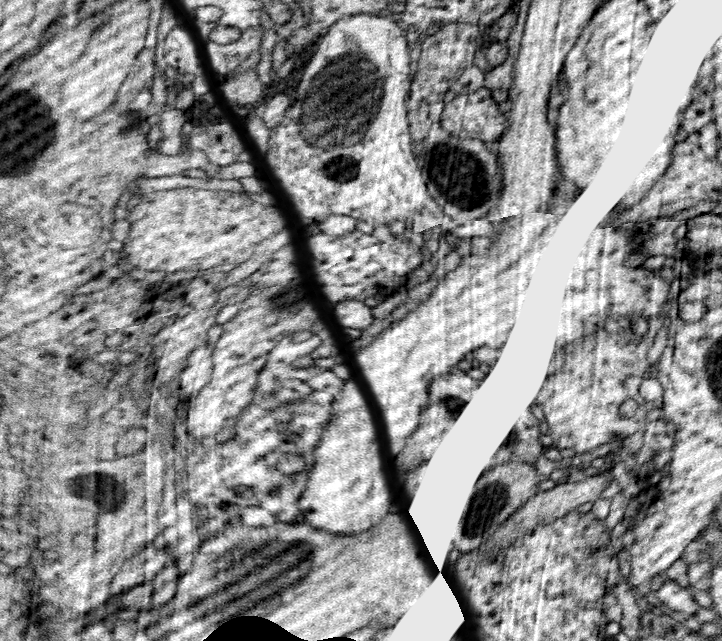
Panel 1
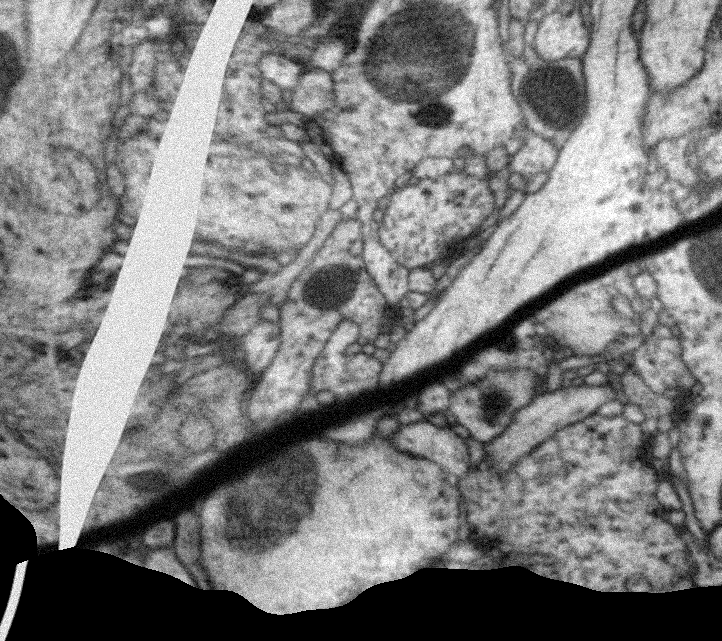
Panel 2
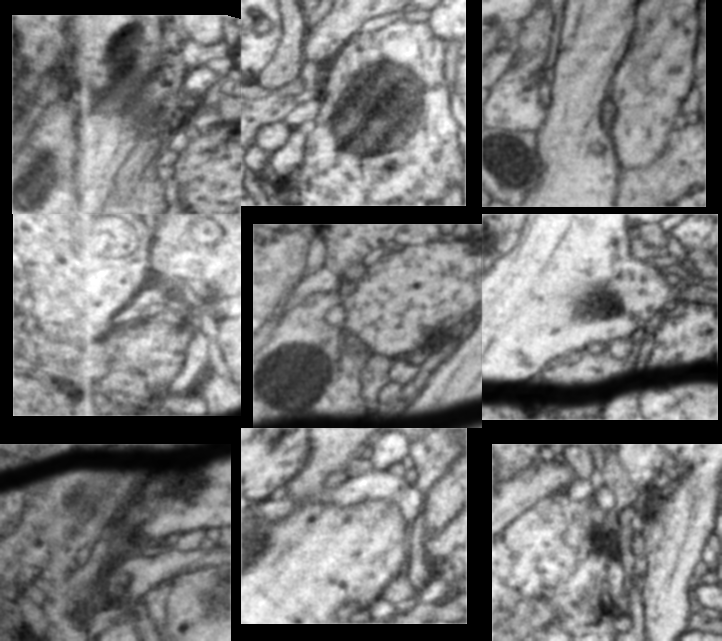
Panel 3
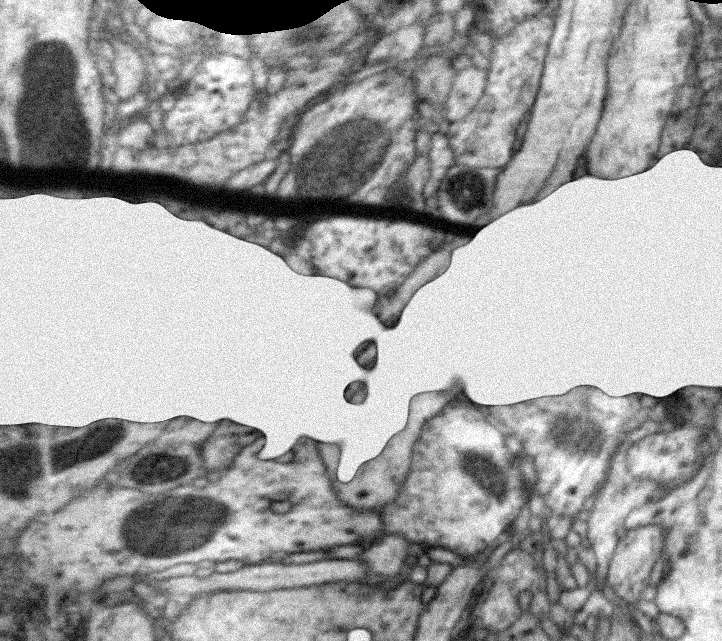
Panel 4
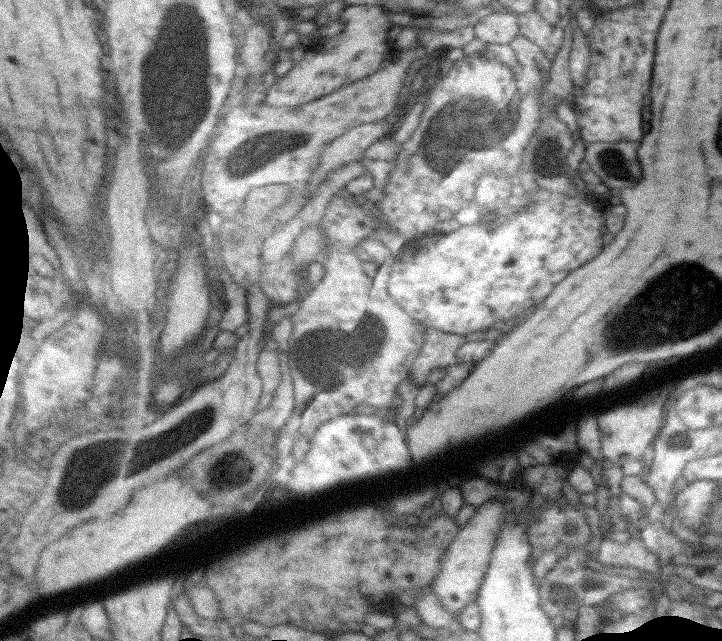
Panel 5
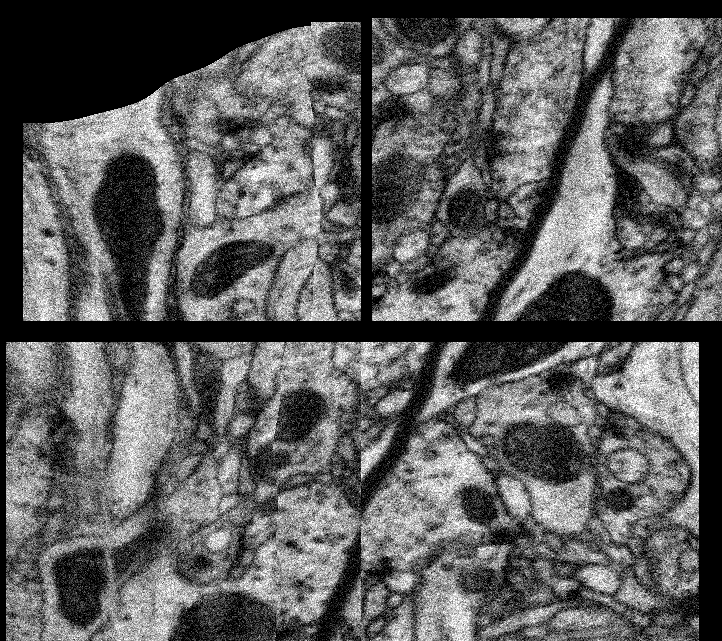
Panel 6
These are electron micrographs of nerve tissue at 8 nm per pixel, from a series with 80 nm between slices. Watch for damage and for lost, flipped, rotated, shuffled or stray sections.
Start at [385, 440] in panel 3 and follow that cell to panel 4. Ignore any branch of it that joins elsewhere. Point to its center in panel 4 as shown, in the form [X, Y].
[386, 557]

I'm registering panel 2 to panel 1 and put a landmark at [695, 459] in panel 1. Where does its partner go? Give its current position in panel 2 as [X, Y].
[713, 359]

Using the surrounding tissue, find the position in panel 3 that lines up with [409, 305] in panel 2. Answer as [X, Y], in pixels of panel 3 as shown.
[389, 398]

